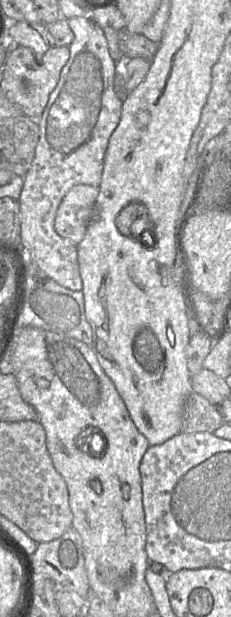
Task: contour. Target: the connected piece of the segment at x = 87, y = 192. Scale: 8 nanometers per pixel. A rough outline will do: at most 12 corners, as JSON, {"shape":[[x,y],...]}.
{"shape":[[78,184],[63,197],[55,230],[78,245],[99,186]]}

